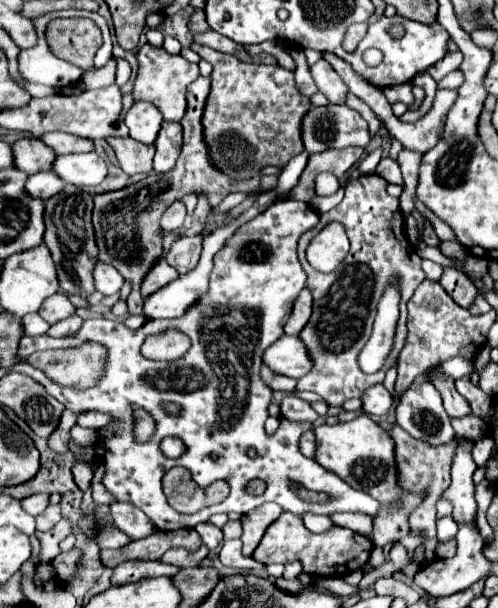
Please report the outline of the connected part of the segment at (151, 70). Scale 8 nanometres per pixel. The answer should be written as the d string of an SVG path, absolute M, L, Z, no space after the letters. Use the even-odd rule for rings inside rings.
M141 45L137 49L137 79L133 99L147 99L155 103L165 121L181 121L187 109L187 85L199 77L199 65L185 61L181 55L169 55L163 47Z

